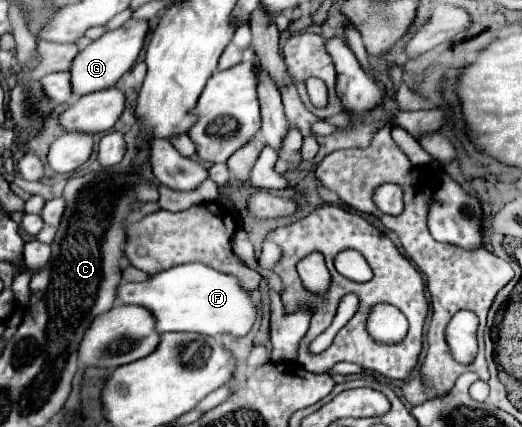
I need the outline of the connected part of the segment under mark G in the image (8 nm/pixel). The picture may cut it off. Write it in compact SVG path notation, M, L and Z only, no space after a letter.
M129 19L125 25L107 31L103 37L99 37L97 41L93 41L89 47L85 47L73 61L71 67L71 87L73 93L77 97L93 93L93 91L101 91L101 89L109 89L113 87L123 73L127 73L135 59L139 57L145 37L149 31L149 21L147 19Z

